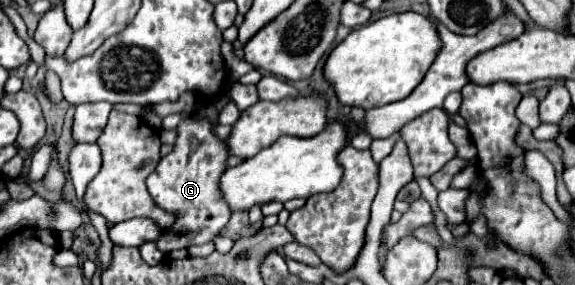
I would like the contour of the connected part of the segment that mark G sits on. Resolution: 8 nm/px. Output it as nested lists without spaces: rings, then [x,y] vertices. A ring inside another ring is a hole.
[[[186,118],[178,124],[174,150],[164,156],[156,170],[146,178],[146,188],[154,204],[176,216],[174,224],[166,228],[156,240],[156,248],[162,254],[212,242],[226,226],[230,210],[224,206],[224,202],[220,202],[218,190],[218,178],[222,170],[226,170],[226,158],[228,154],[224,150],[224,140],[218,140],[212,134],[212,126],[206,120]]]

